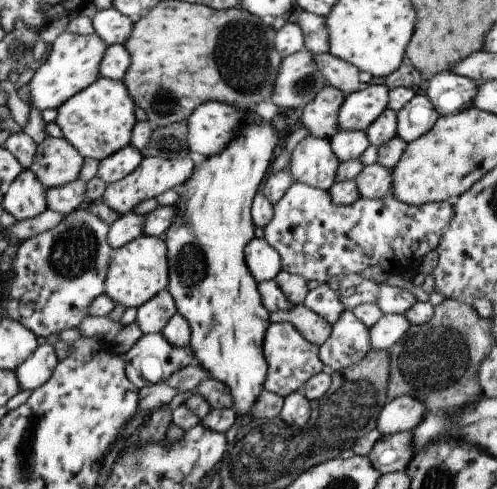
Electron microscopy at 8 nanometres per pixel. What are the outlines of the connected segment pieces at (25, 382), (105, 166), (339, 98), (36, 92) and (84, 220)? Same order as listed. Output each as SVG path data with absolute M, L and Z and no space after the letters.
M46 343L37 346L29 357L13 370L19 390L33 392L35 388L39 388L51 377L57 362L53 347Z
M125 146L113 154L109 154L106 158L101 158L97 162L97 176L106 185L116 182L127 176L137 164L140 164L142 155L133 146Z
M330 85L323 86L323 88L313 96L313 100L309 100L309 102L303 106L300 118L302 127L309 132L310 136L328 140L333 134L338 132L337 128L335 128L335 124L337 124L337 110L339 110L339 106L341 106L343 100L344 95L337 90L337 88L332 88Z
M66 31L61 32L51 44L48 44L45 62L35 69L33 76L27 82L27 104L39 112L46 109L57 109L73 94L87 88L99 77L97 68L99 68L99 62L107 46L97 34L79 36L79 34L75 35Z
M82 205L71 213L68 213L57 226L53 226L50 230L37 234L37 236L23 240L21 242L11 244L12 256L12 268L15 271L13 276L13 282L11 282L11 291L9 294L9 302L5 306L7 312L7 318L21 324L24 328L27 328L29 332L33 332L36 336L46 337L53 333L60 333L65 329L73 329L77 327L77 324L87 317L87 306L91 304L91 300L97 298L103 293L103 280L105 280L105 270L107 270L107 264L109 264L109 256L111 255L112 249L107 242L105 242L105 236L107 236L107 230L109 230L107 224L104 224L96 216L92 205Z

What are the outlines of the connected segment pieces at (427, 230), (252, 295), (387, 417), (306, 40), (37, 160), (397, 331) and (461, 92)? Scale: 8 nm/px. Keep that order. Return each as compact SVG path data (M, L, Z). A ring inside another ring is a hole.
M293 181L281 199L272 205L271 220L263 228L263 239L280 257L281 271L297 274L305 281L325 283L333 276L347 272L358 274L371 266L381 268L389 276L403 277L411 270L417 272L423 256L437 247L453 216L451 208L451 201L407 206L390 194L377 199L358 197L352 204L337 206L327 191Z
M257 107L254 109L243 109L243 122L241 122L241 128L239 132L235 132L233 140L229 142L229 145L216 156L207 157L206 160L201 162L199 166L195 169L193 166L193 172L191 176L185 180L185 184L175 188L178 200L175 204L172 204L173 210L176 214L171 214L171 224L169 228L165 230L163 234L163 244L167 248L167 287L176 308L176 313L179 316L183 316L183 320L187 322L189 326L189 348L193 352L193 363L197 363L205 372L209 379L213 379L221 384L227 386L229 390L229 396L231 396L231 410L235 412L235 418L237 423L235 428L238 426L238 421L240 421L245 415L249 416L251 420L251 415L248 414L250 408L253 406L255 400L259 396L260 392L263 390L263 382L265 382L265 372L267 372L267 362L263 358L263 336L267 326L269 326L269 313L263 308L259 294L257 292L257 283L251 277L251 274L247 271L245 262L243 260L243 248L245 244L251 240L254 236L254 227L252 226L252 221L250 220L250 207L251 202L253 201L253 196L259 191L261 183L264 181L265 174L269 170L269 165L271 164L273 157L273 152L277 151L277 134L273 127L270 125L270 122L264 120L259 116L257 112Z
M401 396L388 401L379 412L375 429L381 436L399 432L409 432L421 422L428 412L421 400L411 396Z
M297 9L296 22L303 36L303 46L309 53L328 53L329 40L327 40L327 28L325 28L325 17L316 16L306 11Z
M47 137L35 144L27 170L43 188L49 189L75 181L83 160L64 139Z
M382 314L379 320L368 328L370 349L387 351L407 332L409 326L403 315Z
M449 71L426 77L426 98L439 115L455 115L471 107L479 82Z

